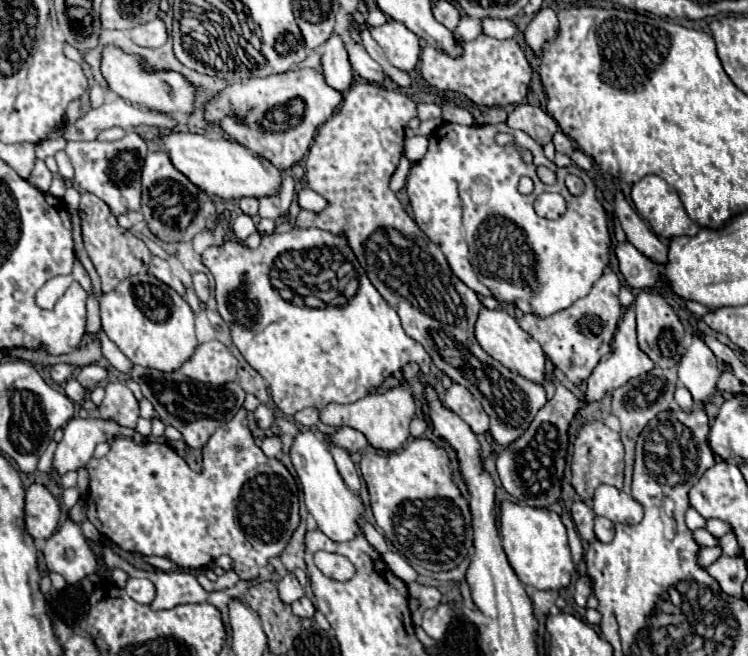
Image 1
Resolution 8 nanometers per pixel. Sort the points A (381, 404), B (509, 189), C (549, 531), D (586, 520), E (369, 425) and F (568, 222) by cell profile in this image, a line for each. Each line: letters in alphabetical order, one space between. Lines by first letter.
A E
B F
C
D

